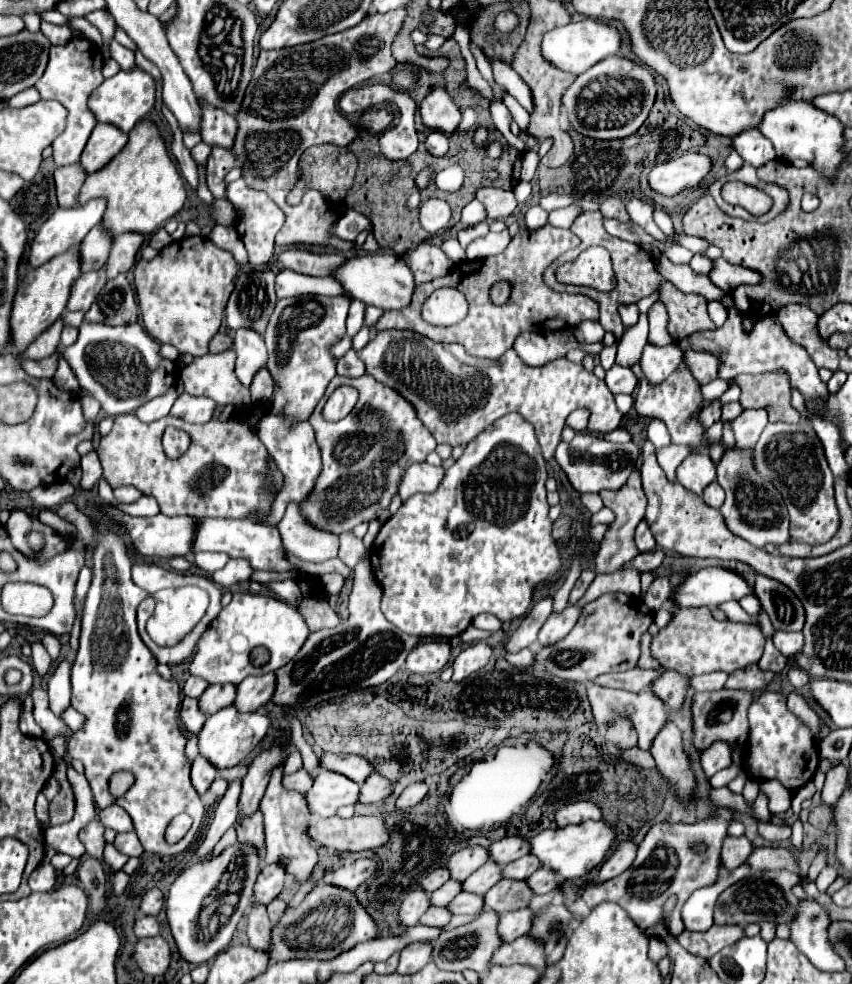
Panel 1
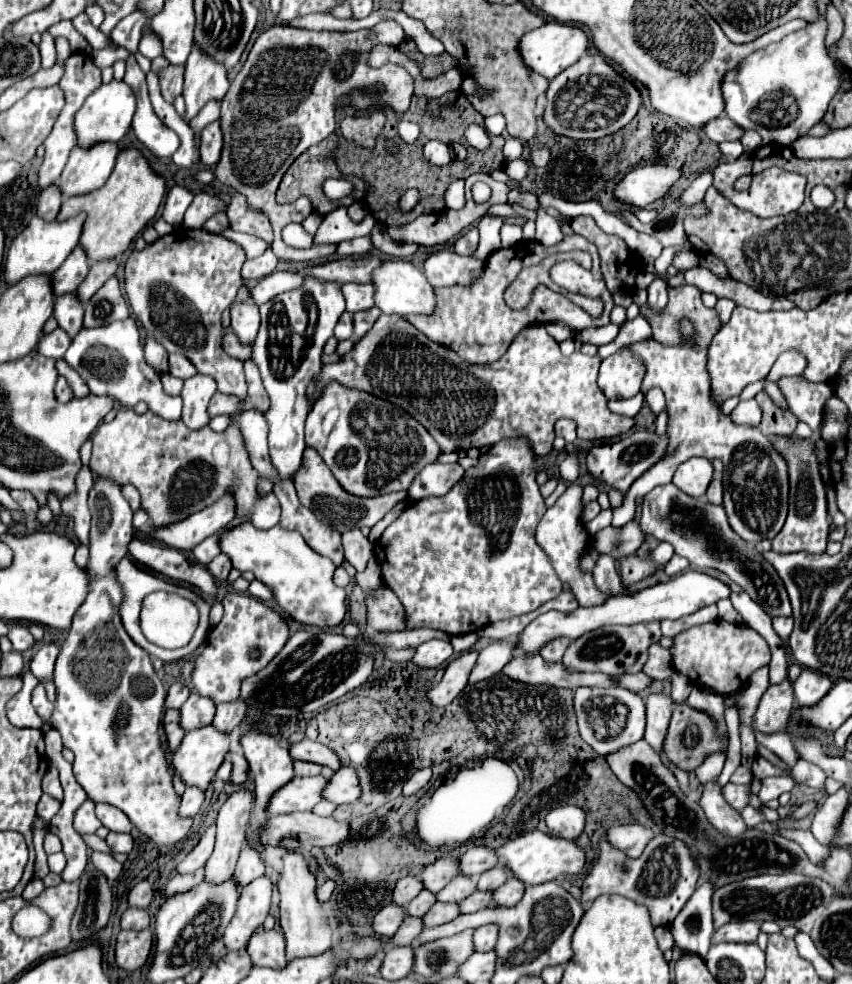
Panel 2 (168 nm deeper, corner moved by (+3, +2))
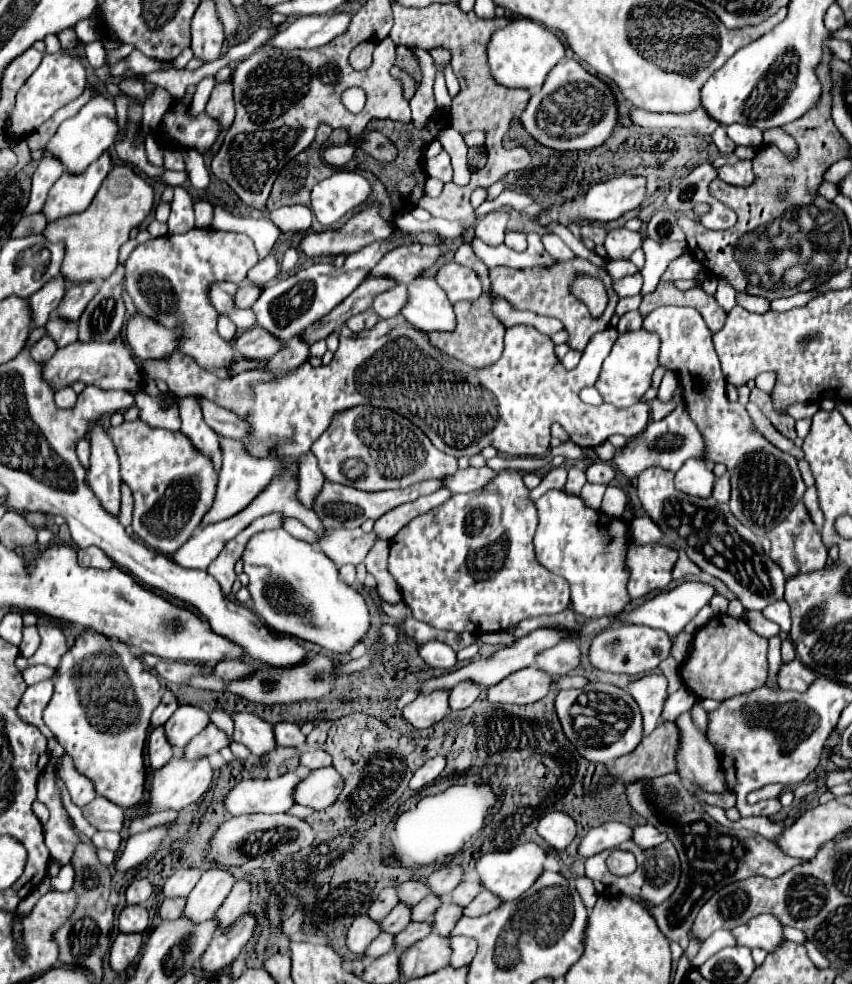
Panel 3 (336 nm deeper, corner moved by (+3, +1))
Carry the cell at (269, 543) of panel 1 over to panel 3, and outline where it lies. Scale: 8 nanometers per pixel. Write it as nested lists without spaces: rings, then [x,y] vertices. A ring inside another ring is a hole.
[[[284,529],[260,531],[250,537],[242,553],[242,563],[244,563],[244,573],[250,577],[248,589],[254,601],[254,611],[274,631],[300,637],[334,653],[348,653],[358,641],[364,641],[370,629],[370,617],[362,595],[354,591],[350,585],[342,583],[334,563],[326,555],[316,551],[316,547],[312,547],[310,543],[292,537]]]

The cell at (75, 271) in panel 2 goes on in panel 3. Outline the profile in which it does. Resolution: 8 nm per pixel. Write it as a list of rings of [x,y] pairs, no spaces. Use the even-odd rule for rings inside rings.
[[[60,275],[60,277],[54,277],[50,283],[46,283],[46,287],[42,287],[42,291],[36,291],[28,299],[34,325],[44,325],[54,315],[64,293],[66,293],[66,279]]]

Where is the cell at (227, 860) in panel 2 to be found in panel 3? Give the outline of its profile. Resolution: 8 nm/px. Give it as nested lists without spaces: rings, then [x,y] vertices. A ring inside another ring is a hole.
[[[218,865],[210,867],[208,871],[202,873],[200,881],[188,895],[184,915],[194,919],[196,923],[200,923],[202,919],[214,917],[214,913],[224,903],[234,883],[236,883],[236,877],[232,875],[232,871]]]

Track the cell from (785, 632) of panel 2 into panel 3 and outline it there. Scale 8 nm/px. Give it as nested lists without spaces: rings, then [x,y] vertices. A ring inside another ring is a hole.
[[[786,601],[784,603],[774,603],[774,605],[766,607],[764,617],[768,617],[774,623],[778,623],[782,633],[790,633],[790,607],[788,607]]]

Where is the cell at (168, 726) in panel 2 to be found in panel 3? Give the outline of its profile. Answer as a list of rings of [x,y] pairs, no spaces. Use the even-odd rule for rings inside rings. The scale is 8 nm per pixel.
[[[158,725],[152,729],[150,733],[150,741],[148,741],[148,757],[150,757],[150,765],[154,769],[166,765],[174,755],[174,749],[164,733],[164,725]]]

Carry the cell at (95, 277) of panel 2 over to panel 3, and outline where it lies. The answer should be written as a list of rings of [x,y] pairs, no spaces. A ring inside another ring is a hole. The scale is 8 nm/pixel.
[[[86,281],[68,287],[62,303],[56,309],[56,315],[62,319],[76,321],[78,315],[82,315],[82,311],[86,309],[86,303],[96,295],[96,291],[98,291],[98,281]]]

